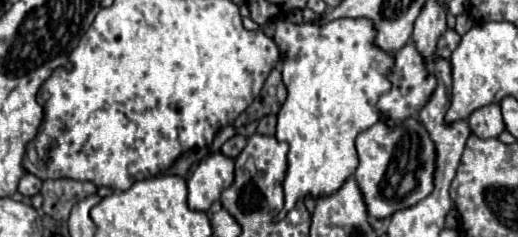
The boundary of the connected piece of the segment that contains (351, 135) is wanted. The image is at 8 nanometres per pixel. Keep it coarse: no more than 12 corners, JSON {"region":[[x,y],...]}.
{"region":[[280,18],[284,207],[336,192],[394,56],[368,18]]}

